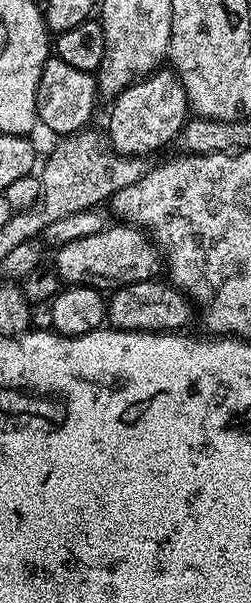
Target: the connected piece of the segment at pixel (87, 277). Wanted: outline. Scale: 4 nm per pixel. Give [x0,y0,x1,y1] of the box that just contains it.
[55,225,163,293]

